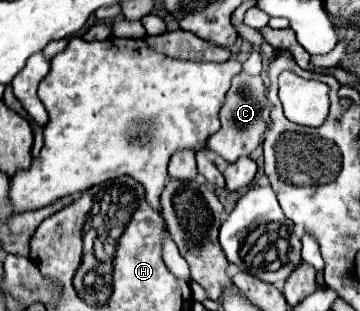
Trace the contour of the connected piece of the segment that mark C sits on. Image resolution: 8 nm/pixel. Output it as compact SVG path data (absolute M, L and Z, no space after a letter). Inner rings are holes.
M240 72L232 78L232 86L226 94L226 102L220 110L220 122L222 128L208 138L208 148L220 154L228 164L236 162L242 156L250 156L258 144L264 140L264 132L270 128L272 118L272 104L266 98L266 86L262 76L250 76L246 72Z

